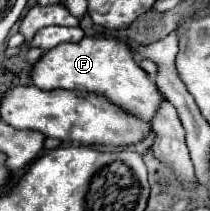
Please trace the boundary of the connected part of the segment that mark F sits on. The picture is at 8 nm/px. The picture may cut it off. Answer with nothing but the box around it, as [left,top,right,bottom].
[33,36,163,124]

